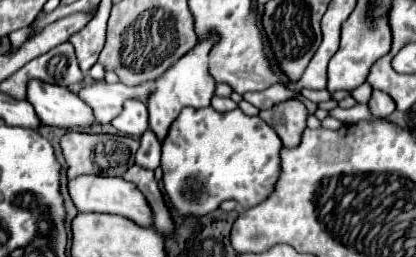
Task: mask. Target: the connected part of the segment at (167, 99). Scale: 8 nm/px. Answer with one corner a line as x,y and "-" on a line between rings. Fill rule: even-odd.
212,40
198,42
184,58
180,58
170,70
166,70
156,84
156,90
152,92
152,98
148,100
148,112
150,112
150,130
156,134
160,144
164,142
172,122
178,118
182,108
192,106
192,108
206,108
210,106
210,100
214,96
214,82
208,78
208,72
204,70
204,62
208,56
208,50
212,46

